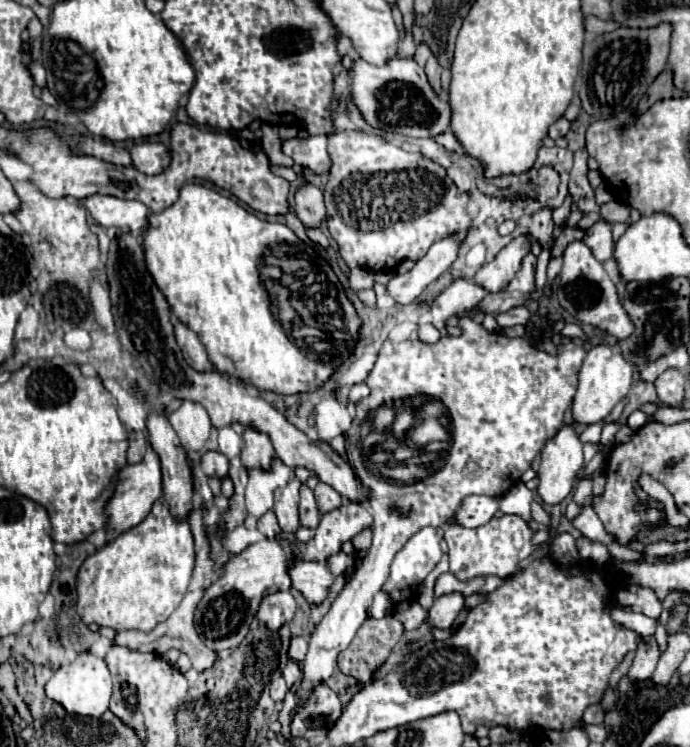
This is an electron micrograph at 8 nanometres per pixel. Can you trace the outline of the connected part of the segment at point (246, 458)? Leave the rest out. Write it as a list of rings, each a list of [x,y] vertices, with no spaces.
[[[245,428],[243,432],[243,450],[241,450],[241,462],[243,466],[249,468],[269,468],[269,464],[273,462],[273,446],[269,436],[253,430],[253,428]]]

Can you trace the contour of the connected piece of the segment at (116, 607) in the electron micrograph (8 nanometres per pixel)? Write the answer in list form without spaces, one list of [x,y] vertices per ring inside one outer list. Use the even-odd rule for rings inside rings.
[[[159,500],[159,502],[153,504],[149,516],[147,516],[141,524],[137,524],[137,526],[133,526],[131,530],[119,534],[113,542],[105,544],[101,550],[97,550],[95,554],[91,554],[91,556],[85,558],[85,562],[81,564],[79,574],[77,574],[77,594],[79,594],[77,614],[81,616],[81,620],[83,620],[85,624],[95,622],[95,624],[99,624],[99,626],[109,626],[109,628],[113,628],[113,630],[117,630],[117,632],[119,632],[119,630],[141,630],[141,632],[149,632],[149,630],[153,630],[159,622],[167,620],[167,618],[171,616],[171,612],[177,608],[177,604],[183,600],[183,596],[185,596],[185,592],[187,592],[187,586],[189,586],[189,580],[191,580],[191,574],[193,574],[193,568],[195,568],[195,550],[193,550],[193,534],[191,534],[191,530],[189,530],[189,522],[187,522],[187,520],[175,520],[175,518],[171,516],[171,512],[169,512],[169,506]]]

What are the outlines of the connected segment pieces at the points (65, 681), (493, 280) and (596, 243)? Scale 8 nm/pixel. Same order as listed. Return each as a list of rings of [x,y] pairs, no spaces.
[[[83,652],[77,656],[75,662],[61,666],[47,682],[45,692],[51,700],[59,702],[67,712],[71,714],[81,714],[81,716],[95,716],[99,718],[107,708],[111,700],[111,672],[105,664],[103,658],[97,658],[91,652]]]
[[[521,234],[519,238],[513,238],[505,248],[497,252],[497,256],[483,264],[479,272],[475,274],[475,282],[487,288],[489,292],[501,292],[509,280],[517,274],[521,268],[521,260],[531,252],[531,242],[527,234]]]
[[[595,222],[587,232],[583,242],[591,248],[593,256],[599,262],[605,262],[613,256],[613,238],[611,238],[611,224]]]

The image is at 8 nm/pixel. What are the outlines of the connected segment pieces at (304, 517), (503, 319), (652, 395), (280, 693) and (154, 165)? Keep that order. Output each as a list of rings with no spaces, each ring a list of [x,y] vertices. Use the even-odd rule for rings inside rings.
[[[305,484],[301,486],[299,518],[301,518],[301,526],[305,526],[305,528],[317,528],[317,524],[319,524],[319,520],[321,520],[321,512],[319,512],[319,508],[317,508],[313,490],[309,490]]]
[[[519,306],[519,308],[513,308],[505,314],[499,314],[497,322],[499,322],[501,328],[509,328],[509,326],[515,326],[515,324],[527,324],[531,316],[533,316],[533,312],[527,306]]]
[[[635,382],[631,392],[629,392],[629,404],[627,404],[621,414],[617,419],[617,422],[621,425],[625,425],[628,416],[635,410],[639,408],[641,404],[645,402],[657,402],[657,392],[655,392],[655,386],[651,382]]]
[[[281,674],[273,676],[273,680],[271,680],[271,698],[273,700],[283,700],[287,696],[287,692],[289,692],[289,688],[287,688],[283,676]]]
[[[137,142],[129,148],[133,166],[143,174],[161,174],[171,164],[171,152],[159,142]]]

